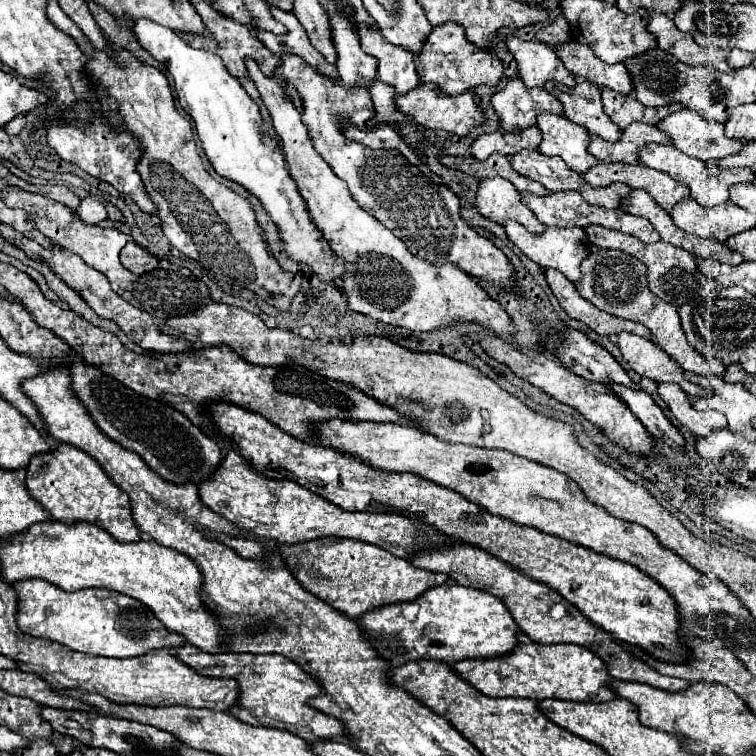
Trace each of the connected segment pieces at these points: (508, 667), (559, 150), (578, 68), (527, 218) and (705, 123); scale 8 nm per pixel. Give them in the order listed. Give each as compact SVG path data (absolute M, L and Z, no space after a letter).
M518 632L516 638L516 650L486 660L460 660L452 666L454 672L468 680L484 696L494 698L522 696L532 700L560 698L572 702L608 702L616 698L612 688L608 686L608 672L604 662L588 648L576 644L544 646L530 640L522 632Z
M540 114L538 128L544 136L538 148L542 154L562 158L578 174L586 174L590 166L598 164L598 160L586 150L590 144L590 132L586 128L554 114Z
M580 42L562 44L556 48L558 58L564 62L564 66L582 80L588 80L596 86L606 86L620 94L632 94L632 76L626 70L624 64L606 64L600 58L594 56L594 52Z
M504 178L482 180L476 196L476 206L484 218L496 224L504 226L506 220L516 220L528 232L534 232L534 234L546 232L546 226L522 202L520 192Z
M682 108L674 114L670 114L668 118L664 118L658 128L672 140L672 144L682 150L684 154L688 156L694 156L694 158L700 158L700 160L722 160L726 156L732 156L732 154L738 154L742 150L742 142L734 140L734 138L728 138L724 134L724 124L720 122L710 122L706 118L702 118L700 114L696 114L694 110L688 110L688 108Z

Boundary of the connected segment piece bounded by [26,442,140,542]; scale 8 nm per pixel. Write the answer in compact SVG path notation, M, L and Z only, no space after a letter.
M56 444L50 452L36 454L26 468L26 488L38 504L58 522L90 522L110 532L120 542L140 540L140 532L132 520L128 494L114 486L100 464L72 444Z

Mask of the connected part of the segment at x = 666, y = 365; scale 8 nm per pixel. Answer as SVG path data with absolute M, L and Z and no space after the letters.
M622 332L618 334L618 348L624 354L624 360L640 374L654 382L678 384L690 398L710 398L710 390L696 386L686 378L682 366L670 358L664 350L654 346L650 340Z

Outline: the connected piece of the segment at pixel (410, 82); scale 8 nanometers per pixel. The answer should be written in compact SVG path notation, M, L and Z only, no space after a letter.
M358 24L358 36L362 50L378 60L378 80L394 86L398 96L420 86L420 78L414 68L414 56L408 50L388 44L380 30L370 30L364 24Z

